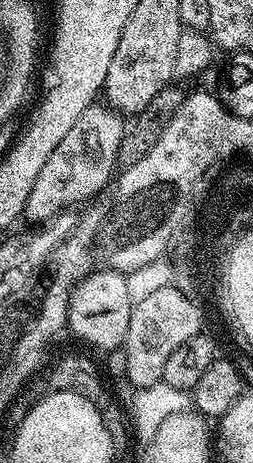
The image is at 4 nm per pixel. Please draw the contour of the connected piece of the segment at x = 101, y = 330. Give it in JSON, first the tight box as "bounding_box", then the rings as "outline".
{"bounding_box":[68,270,134,350],"outline":[[[101,270],[85,277],[69,297],[68,332],[97,349],[120,350],[125,343],[127,323],[131,323],[134,300],[127,291],[126,276],[113,270]]]}

